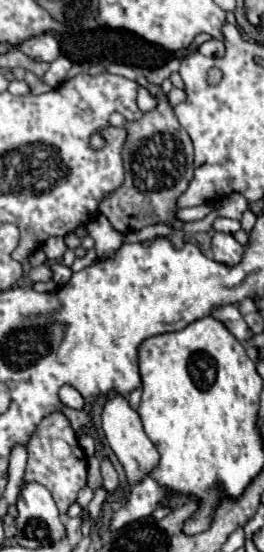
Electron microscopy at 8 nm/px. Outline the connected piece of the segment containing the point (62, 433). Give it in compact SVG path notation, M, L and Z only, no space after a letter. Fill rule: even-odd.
M52 413L42 419L42 423L32 433L28 445L28 467L24 473L24 481L38 481L42 483L54 497L60 513L66 513L68 507L76 501L78 491L86 485L86 471L88 471L88 459L82 451L76 433L64 413ZM62 439L64 443L58 443Z

